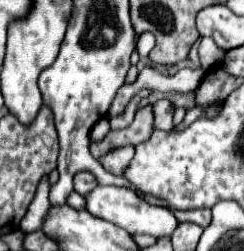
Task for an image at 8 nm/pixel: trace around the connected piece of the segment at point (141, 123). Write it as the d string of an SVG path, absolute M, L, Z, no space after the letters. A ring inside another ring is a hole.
M149 103L141 109L137 109L135 121L127 129L109 131L109 135L101 143L91 143L91 155L95 159L99 159L117 147L125 147L125 145L135 147L135 145L147 141L153 131L155 131L155 115L153 115L153 105Z

